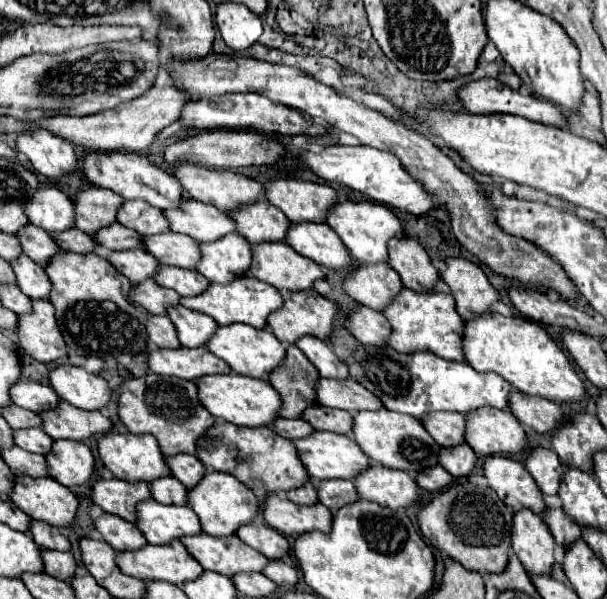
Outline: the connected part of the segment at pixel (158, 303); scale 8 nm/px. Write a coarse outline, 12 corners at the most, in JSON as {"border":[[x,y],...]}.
{"border":[[153,279],[131,291],[135,303],[151,315],[167,315],[179,305],[177,291],[159,287]]}

